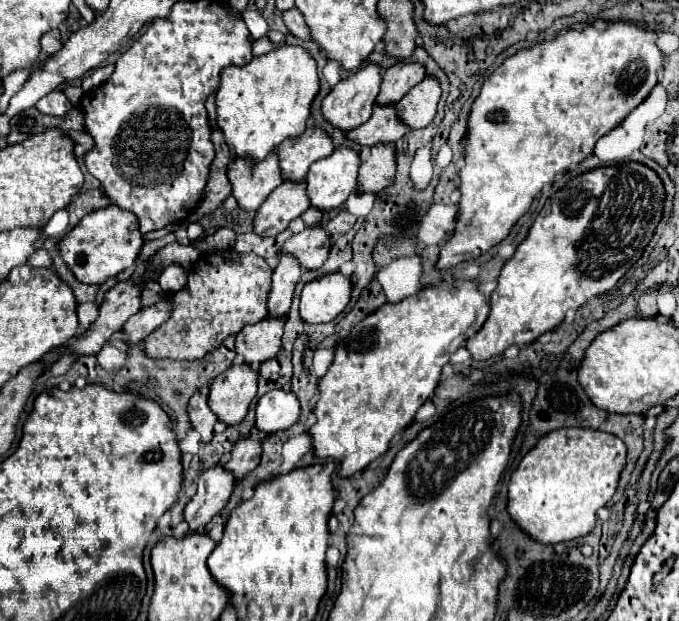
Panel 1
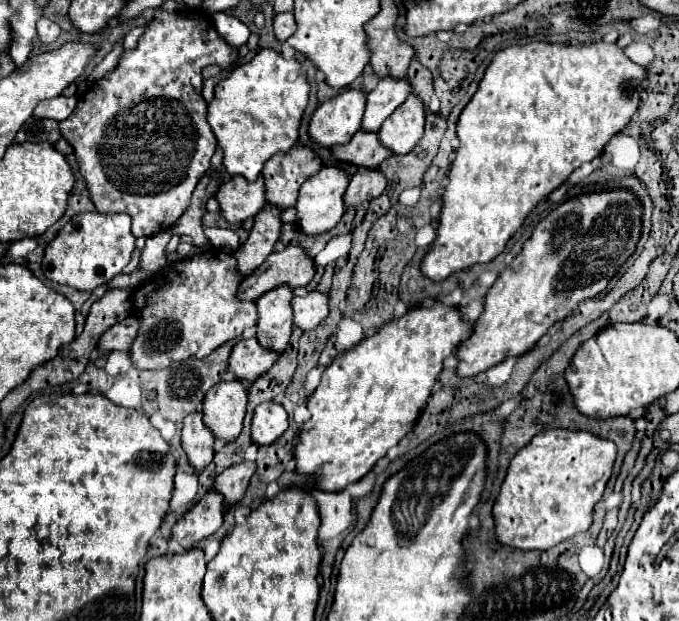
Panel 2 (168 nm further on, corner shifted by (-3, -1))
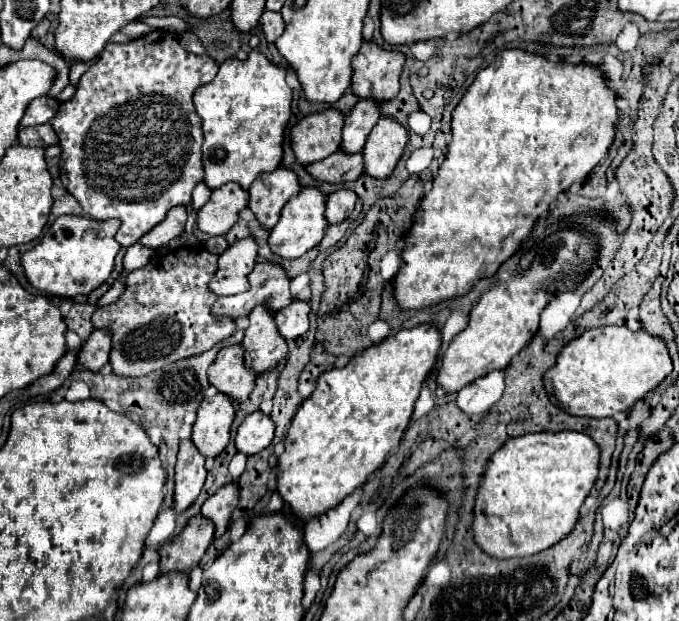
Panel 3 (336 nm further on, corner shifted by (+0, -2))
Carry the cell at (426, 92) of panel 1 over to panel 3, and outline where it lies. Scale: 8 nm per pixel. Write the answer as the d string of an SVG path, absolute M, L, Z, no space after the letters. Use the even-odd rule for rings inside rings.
M383 116L375 124L371 134L367 136L367 144L363 146L365 172L369 176L387 178L397 166L399 158L403 156L407 142L409 142L407 130L395 118Z

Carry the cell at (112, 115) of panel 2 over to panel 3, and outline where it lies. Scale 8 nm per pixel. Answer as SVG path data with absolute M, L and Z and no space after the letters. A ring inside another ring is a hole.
M153 30L125 44L107 44L99 62L81 76L75 96L63 102L51 120L59 136L59 146L63 148L59 156L63 186L79 200L91 218L121 220L117 232L121 246L135 244L143 234L153 230L173 206L191 202L193 188L203 180L203 130L193 106L193 94L215 76L217 62L213 58L187 52L173 32Z

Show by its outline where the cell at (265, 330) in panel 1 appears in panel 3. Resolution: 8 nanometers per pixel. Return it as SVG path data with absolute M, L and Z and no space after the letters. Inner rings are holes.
M241 344L221 348L213 368L209 368L209 382L233 400L245 400L253 392L257 380L257 372L245 366L243 354L245 348Z

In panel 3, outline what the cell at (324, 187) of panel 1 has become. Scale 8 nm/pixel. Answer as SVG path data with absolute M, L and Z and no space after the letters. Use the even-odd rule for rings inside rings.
M307 186L297 196L293 196L285 204L279 222L271 230L271 238L269 238L271 250L283 258L299 258L309 248L317 246L323 240L323 234L329 226L329 222L325 218L325 206L327 206L327 196L315 186Z

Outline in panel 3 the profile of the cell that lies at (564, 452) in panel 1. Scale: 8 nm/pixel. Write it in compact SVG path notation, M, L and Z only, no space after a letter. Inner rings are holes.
M541 432L509 438L505 446L493 454L477 492L473 520L475 542L493 558L531 556L557 544L579 520L579 510L599 474L599 458L601 450L593 438L583 432Z

